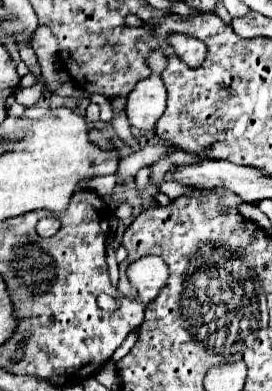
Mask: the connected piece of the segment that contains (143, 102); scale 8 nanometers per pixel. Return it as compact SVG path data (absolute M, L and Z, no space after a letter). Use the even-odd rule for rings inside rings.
M152 74L146 80L140 80L128 96L126 116L130 126L140 130L152 130L166 110L166 94L160 76Z

